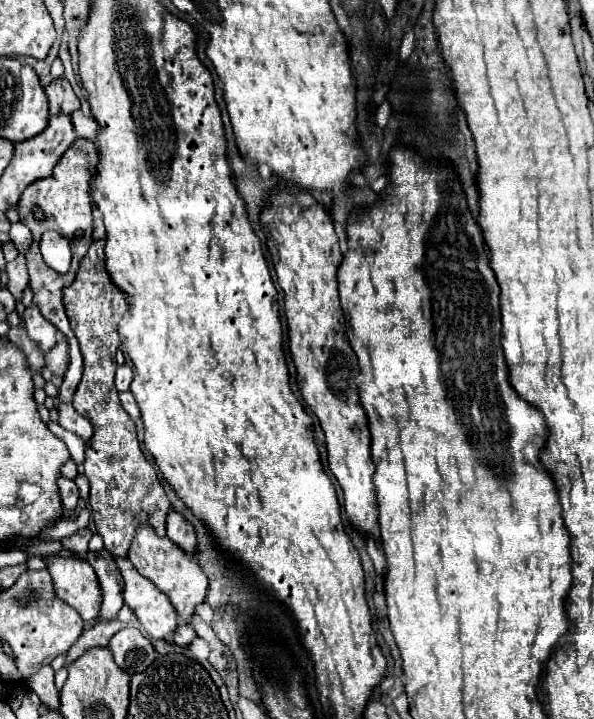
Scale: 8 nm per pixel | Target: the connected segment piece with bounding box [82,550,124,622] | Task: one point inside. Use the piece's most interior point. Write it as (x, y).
(102, 562)

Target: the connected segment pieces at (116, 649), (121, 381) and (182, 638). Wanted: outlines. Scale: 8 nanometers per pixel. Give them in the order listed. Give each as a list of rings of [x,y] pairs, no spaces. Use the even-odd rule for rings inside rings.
[[[124,628],[114,634],[108,648],[114,654],[114,662],[128,674],[144,672],[156,656],[152,642],[136,628]]]
[[[122,364],[116,368],[116,388],[118,392],[124,392],[130,388],[130,382],[132,382],[132,368]]]
[[[178,626],[174,632],[174,642],[178,646],[190,646],[190,642],[196,638],[196,632],[192,626]]]

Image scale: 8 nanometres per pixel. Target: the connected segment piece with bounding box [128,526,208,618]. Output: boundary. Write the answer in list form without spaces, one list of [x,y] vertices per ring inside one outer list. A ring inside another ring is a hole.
[[[140,526],[136,530],[136,540],[132,540],[132,546],[128,550],[128,560],[134,564],[134,568],[148,578],[150,582],[156,584],[158,590],[162,590],[170,602],[174,604],[176,612],[184,618],[194,614],[194,608],[204,602],[206,590],[208,590],[208,578],[198,566],[196,558],[180,550],[174,542],[168,538],[160,538],[152,526]]]

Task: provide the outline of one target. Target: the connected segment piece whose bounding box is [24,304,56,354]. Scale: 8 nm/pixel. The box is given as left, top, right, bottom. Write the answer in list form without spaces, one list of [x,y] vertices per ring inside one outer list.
[[[32,304],[30,308],[26,308],[24,312],[24,318],[26,318],[26,332],[28,332],[28,338],[32,342],[36,342],[36,346],[40,348],[40,352],[48,352],[56,346],[56,328],[40,314],[40,310],[36,308],[36,304]]]

